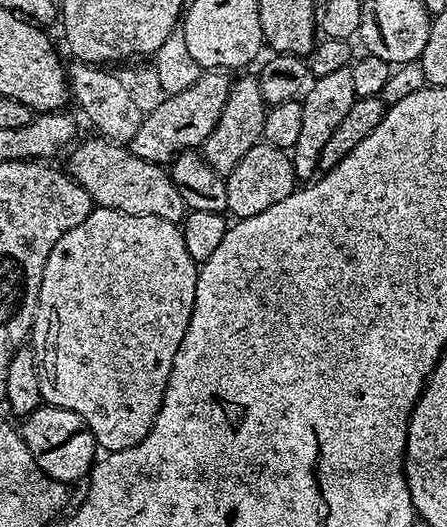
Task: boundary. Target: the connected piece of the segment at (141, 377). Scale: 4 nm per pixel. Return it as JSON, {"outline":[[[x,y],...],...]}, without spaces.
{"outline":[[[105,206],[94,208],[78,228],[70,228],[58,244],[54,244],[54,252],[46,260],[46,268],[42,276],[42,288],[38,292],[38,308],[36,321],[32,323],[30,335],[31,349],[36,352],[38,368],[38,384],[41,399],[49,406],[66,408],[70,412],[78,412],[86,420],[90,432],[94,432],[96,445],[101,451],[125,450],[134,448],[150,432],[154,420],[160,411],[160,405],[166,392],[166,384],[170,380],[170,368],[174,368],[174,356],[178,356],[178,348],[182,344],[182,336],[186,336],[186,328],[190,324],[190,316],[194,308],[196,295],[196,275],[198,264],[186,252],[186,240],[183,229],[170,220],[162,220],[158,216],[134,216],[111,210]]]}

